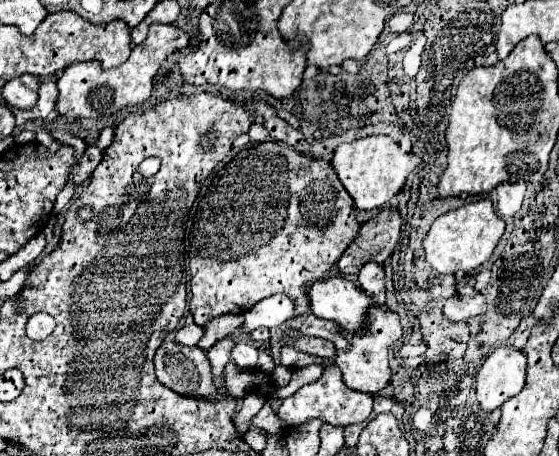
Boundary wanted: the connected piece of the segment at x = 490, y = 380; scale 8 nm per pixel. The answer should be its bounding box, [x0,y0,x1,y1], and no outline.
[476,348,526,412]

